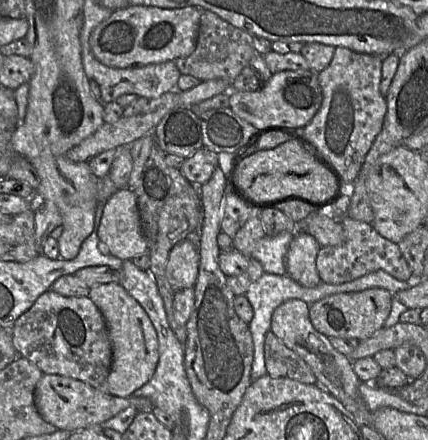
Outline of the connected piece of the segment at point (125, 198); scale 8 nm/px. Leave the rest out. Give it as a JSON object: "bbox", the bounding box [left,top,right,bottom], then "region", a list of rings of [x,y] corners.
{"bbox":[97,187,148,260],"region":[[[129,187],[118,189],[106,202],[97,231],[99,250],[121,260],[148,252],[148,242],[143,234],[135,191]]]}

